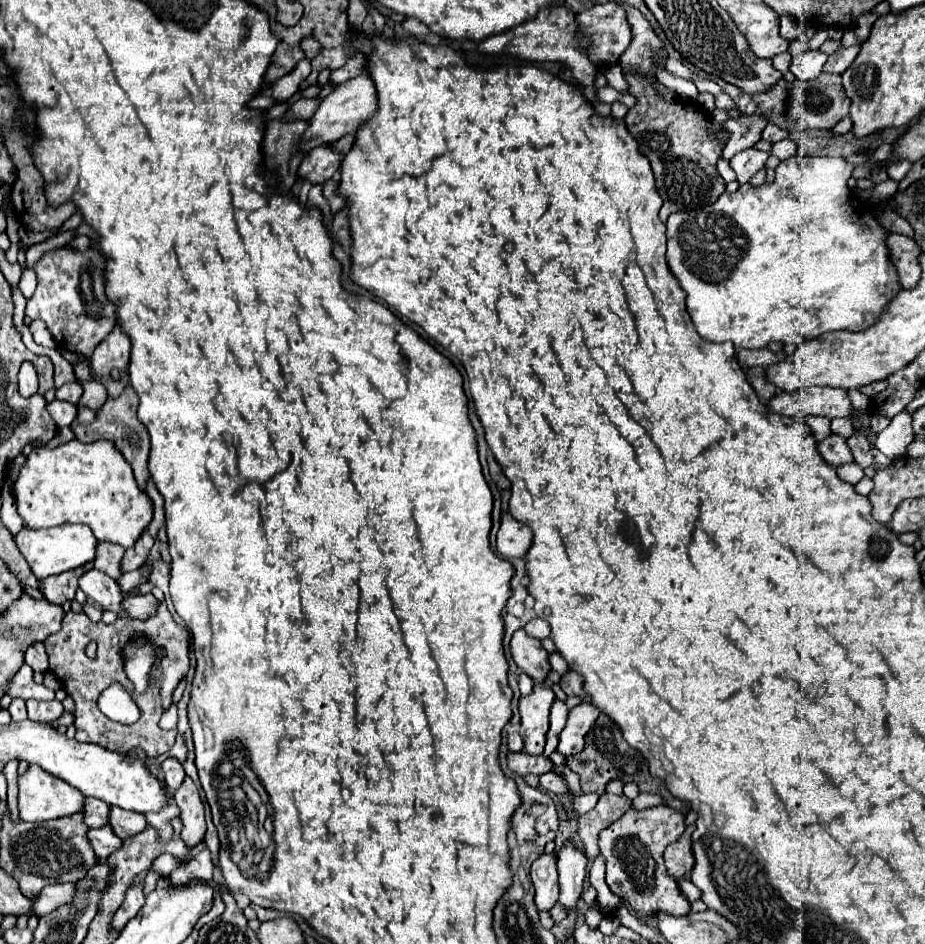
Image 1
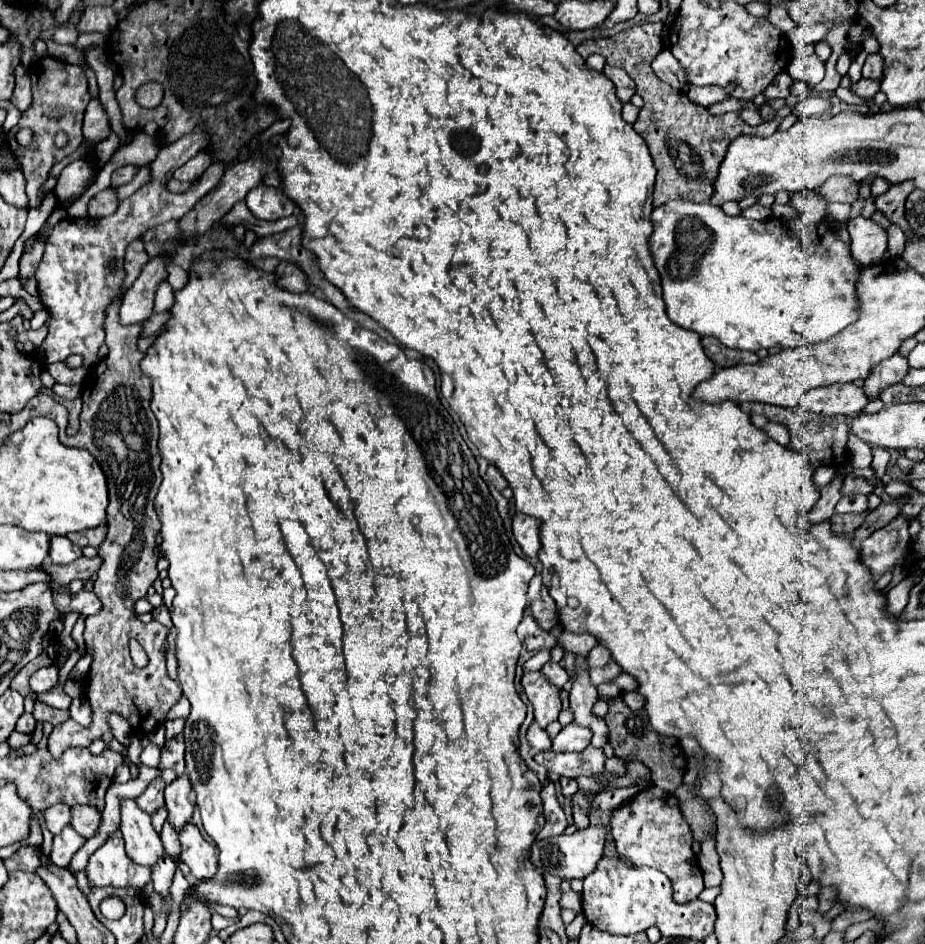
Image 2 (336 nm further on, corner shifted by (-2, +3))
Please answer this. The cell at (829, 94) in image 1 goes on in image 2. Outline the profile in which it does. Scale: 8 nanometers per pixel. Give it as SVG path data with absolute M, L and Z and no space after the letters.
M861 78L857 84L851 86L851 90L861 96L861 98L873 98L877 92L879 92L879 84L873 82L873 80L867 80L867 78Z

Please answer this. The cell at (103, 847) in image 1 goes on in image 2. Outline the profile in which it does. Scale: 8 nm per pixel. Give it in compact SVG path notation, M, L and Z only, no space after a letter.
M65 826L65 830L57 836L53 836L53 848L51 848L51 862L59 868L67 868L71 856L83 846L85 838L75 834L71 826Z

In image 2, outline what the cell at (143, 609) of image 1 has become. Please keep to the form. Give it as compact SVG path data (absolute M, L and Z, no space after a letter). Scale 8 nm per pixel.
M81 590L77 594L71 594L71 604L69 604L67 612L77 612L81 616L91 616L91 614L97 614L99 610L101 610L101 602L95 596L95 592Z

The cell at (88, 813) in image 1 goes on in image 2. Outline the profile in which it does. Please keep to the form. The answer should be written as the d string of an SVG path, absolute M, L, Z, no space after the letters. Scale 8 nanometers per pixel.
M57 804L57 806L51 806L47 810L43 810L43 816L45 816L45 826L51 834L59 834L71 820L71 806L67 804Z

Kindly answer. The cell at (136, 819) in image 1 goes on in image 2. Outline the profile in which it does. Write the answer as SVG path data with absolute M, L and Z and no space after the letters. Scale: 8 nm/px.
M73 806L73 820L69 824L79 836L91 838L101 824L101 814L93 806Z

